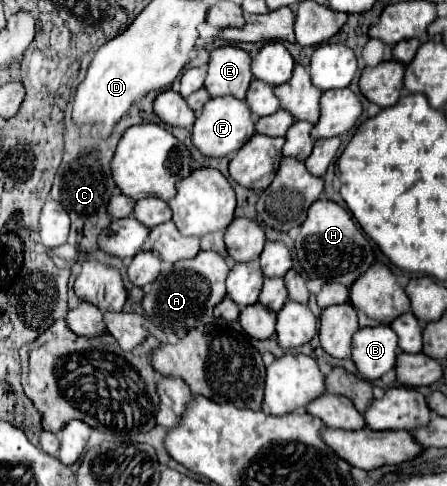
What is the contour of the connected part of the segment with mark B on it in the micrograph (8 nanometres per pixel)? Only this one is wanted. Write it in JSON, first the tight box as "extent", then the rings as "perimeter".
{"extent":[352,327,398,381],"perimeter":[[[366,327],[358,329],[352,339],[352,361],[358,373],[374,381],[390,371],[396,363],[398,353],[398,337],[386,327]]]}

